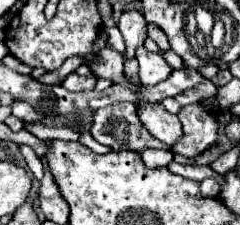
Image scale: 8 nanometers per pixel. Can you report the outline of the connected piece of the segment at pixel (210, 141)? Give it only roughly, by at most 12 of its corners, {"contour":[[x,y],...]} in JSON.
{"contour":[[202,104],[180,108],[172,152],[196,158],[218,144],[218,118]]}

